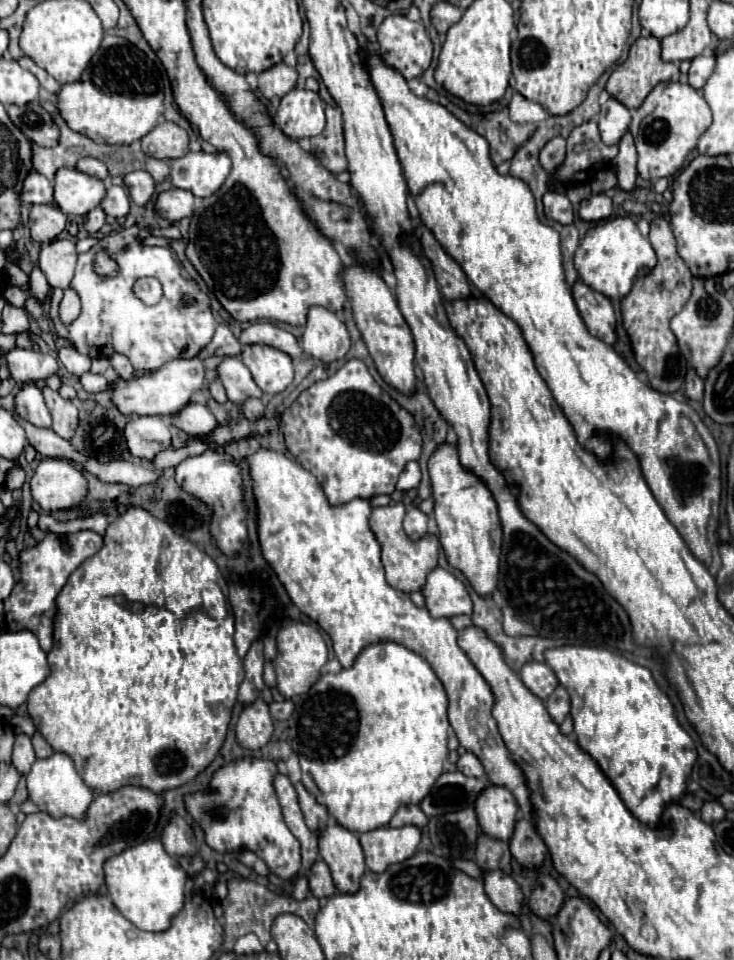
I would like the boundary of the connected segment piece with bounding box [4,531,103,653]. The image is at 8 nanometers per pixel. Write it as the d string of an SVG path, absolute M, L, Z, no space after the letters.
M79 531L73 535L57 535L47 533L43 541L35 547L25 549L19 553L19 569L21 575L11 591L11 595L4 600L4 610L9 617L6 623L11 632L29 629L37 635L41 649L47 653L53 645L53 619L57 615L57 595L67 583L69 575L91 555L95 555L103 547L103 537L93 531Z

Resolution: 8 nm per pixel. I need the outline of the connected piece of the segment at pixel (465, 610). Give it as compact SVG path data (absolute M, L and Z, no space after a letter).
M441 567L429 573L423 595L427 599L427 609L433 617L471 615L473 611L473 601L465 583Z

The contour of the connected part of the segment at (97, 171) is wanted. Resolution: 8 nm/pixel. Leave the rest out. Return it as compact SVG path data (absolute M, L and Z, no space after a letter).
M83 157L77 161L77 169L87 173L87 175L93 175L93 177L101 177L101 179L107 179L107 167L105 163L101 163L99 159L93 159L93 157Z

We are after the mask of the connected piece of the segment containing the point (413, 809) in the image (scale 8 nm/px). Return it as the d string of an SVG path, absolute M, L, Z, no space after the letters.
M405 805L405 807L399 807L399 811L393 815L391 823L393 827L403 827L403 825L415 825L415 827L425 827L427 825L427 815L417 807L417 805Z

